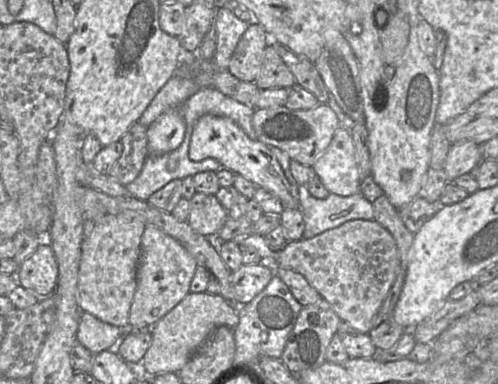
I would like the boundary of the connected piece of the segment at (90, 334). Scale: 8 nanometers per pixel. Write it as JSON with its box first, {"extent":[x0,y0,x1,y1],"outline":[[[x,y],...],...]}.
{"extent":[76,312,120,354],"outline":[[[83,312],[76,338],[93,354],[98,354],[113,347],[120,333],[120,327],[103,322],[88,312]]]}

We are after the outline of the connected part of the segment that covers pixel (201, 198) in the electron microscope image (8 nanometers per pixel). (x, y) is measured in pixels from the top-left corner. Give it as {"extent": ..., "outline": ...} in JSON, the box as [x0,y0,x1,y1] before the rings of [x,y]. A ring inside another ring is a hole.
{"extent":[187,192,229,238],"outline":[[[196,192],[190,201],[187,223],[197,234],[216,238],[229,220],[226,210],[215,195]]]}

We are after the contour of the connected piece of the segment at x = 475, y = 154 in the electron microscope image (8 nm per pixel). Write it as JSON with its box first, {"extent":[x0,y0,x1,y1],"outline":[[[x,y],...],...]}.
{"extent":[444,141,482,180],"outline":[[[472,141],[451,144],[444,165],[448,180],[470,173],[482,159],[480,146]]]}

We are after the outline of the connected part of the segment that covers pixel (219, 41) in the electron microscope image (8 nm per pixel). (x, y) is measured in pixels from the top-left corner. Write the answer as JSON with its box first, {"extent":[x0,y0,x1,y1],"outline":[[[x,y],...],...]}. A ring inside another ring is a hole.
{"extent":[210,5,249,70],"outline":[[[229,5],[215,10],[212,24],[216,31],[216,49],[210,61],[222,70],[228,70],[230,58],[249,26],[249,23],[235,16],[232,7]]]}

